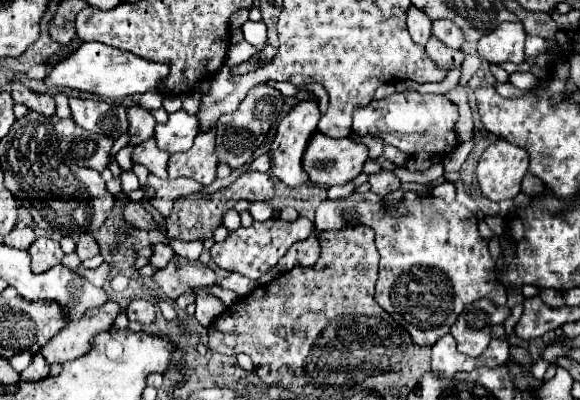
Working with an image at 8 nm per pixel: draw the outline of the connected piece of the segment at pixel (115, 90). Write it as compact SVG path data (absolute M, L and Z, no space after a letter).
M85 42L73 54L69 54L59 64L55 64L43 78L43 84L47 88L53 88L53 86L55 88L77 88L81 92L89 92L105 100L107 98L117 100L125 96L145 94L147 90L155 90L157 82L161 82L165 74L169 74L169 66L161 62L149 62L149 60L133 56L131 52L117 50L101 42Z

